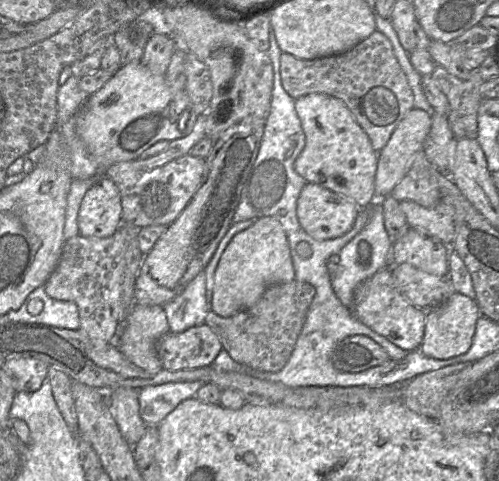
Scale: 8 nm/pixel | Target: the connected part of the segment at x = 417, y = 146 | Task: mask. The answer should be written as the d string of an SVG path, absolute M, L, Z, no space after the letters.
M412 108L400 121L385 146L378 152L377 167L374 179L374 193L376 198L390 195L394 186L405 175L413 157L423 151L425 138L431 127L431 115L425 110Z

